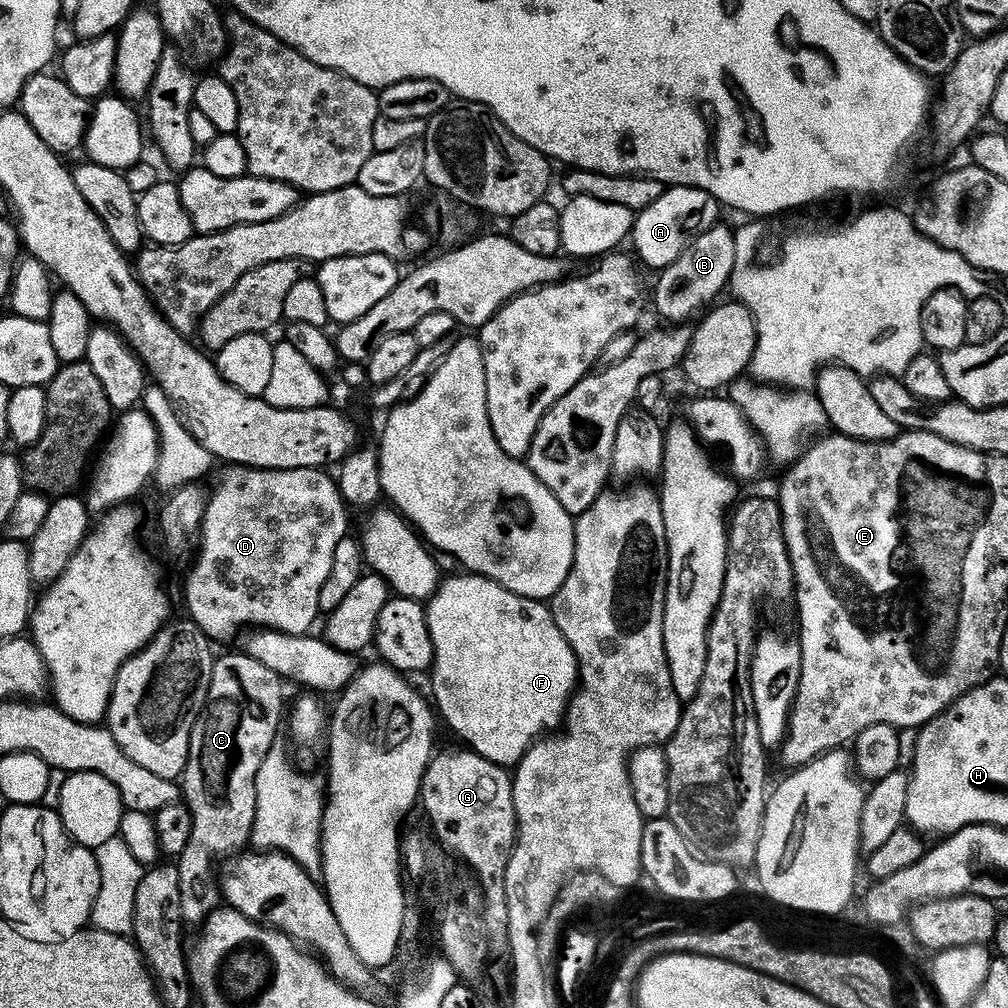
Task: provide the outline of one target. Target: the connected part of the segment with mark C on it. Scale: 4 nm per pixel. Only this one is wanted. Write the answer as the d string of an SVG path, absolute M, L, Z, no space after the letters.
M247 654L217 659L212 665L208 703L190 730L188 761L182 773L182 800L188 805L192 815L190 842L175 857L178 870L178 890L180 891L180 919L185 925L203 925L211 912L215 912L222 900L218 887L217 873L212 873L212 856L231 857L249 847L252 827L256 818L256 779L258 766L266 754L277 743L276 731L280 728L280 715L285 715L284 688L281 676L268 669Z

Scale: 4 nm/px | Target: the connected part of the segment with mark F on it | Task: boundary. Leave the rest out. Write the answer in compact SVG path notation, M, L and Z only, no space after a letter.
M463 575L447 577L446 618L442 618L438 606L442 598L438 602L430 600L426 606L430 642L434 642L431 699L439 719L443 723L445 720L473 752L495 764L515 766L541 733L561 727L566 705L578 687L576 655L570 650L570 642L562 638L562 630L558 630L547 603L514 594L484 576Z

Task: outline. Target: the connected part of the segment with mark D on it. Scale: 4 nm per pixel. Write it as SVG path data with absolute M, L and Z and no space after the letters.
M243 466L221 467L220 477L216 480L212 492L207 497L204 505L204 517L200 523L200 535L198 537L198 549L200 553L196 556L196 561L192 564L192 569L188 572L188 577L184 580L184 604L188 607L188 612L192 615L191 623L199 631L208 637L209 641L228 640L231 636L236 636L240 628L250 628L249 630L271 630L273 632L284 632L286 635L302 636L309 631L308 628L315 622L316 616L320 612L318 606L318 594L322 594L322 582L326 582L326 574L330 574L330 562L334 562L334 550L342 538L349 535L348 515L349 509L346 507L344 499L340 497L340 489L337 481L327 476L327 471L319 468L291 468L282 470L281 468L246 468Z

